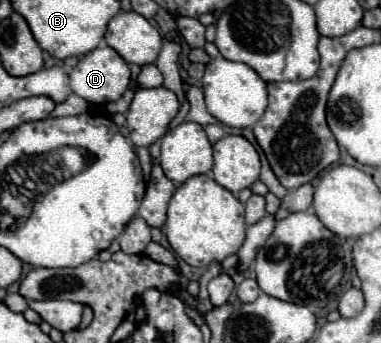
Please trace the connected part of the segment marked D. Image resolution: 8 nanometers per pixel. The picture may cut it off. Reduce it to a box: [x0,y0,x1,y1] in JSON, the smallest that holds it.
[71,47,129,103]

